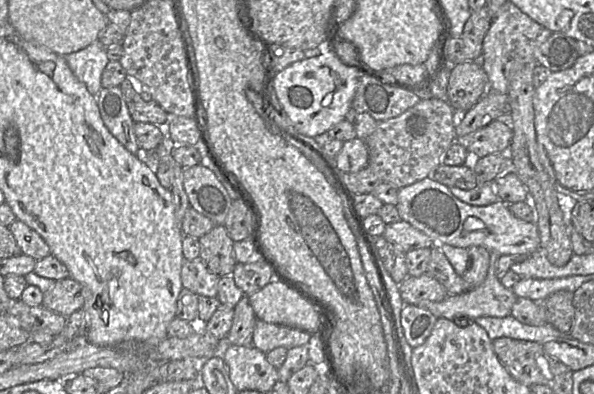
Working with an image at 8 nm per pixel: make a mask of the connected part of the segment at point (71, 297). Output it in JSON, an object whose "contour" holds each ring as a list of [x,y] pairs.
{"contour":[[[72,277],[56,280],[55,285],[43,293],[42,305],[64,317],[82,308],[89,296],[88,287]]]}

